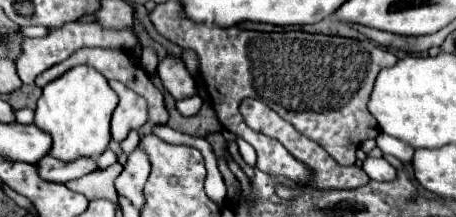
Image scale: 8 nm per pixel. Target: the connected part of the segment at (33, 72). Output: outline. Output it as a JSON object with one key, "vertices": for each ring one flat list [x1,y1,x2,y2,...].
{"vertices":[[67,22,61,28,49,28,49,34,43,38,25,38,23,40,23,52,17,56,17,74,23,80,23,84,33,84,35,78,45,72,47,68,63,62,69,58,75,50,79,48,89,48,89,46,99,46,99,48,135,48,141,46,139,38,131,28,121,28,121,30,105,30,99,22]]}

